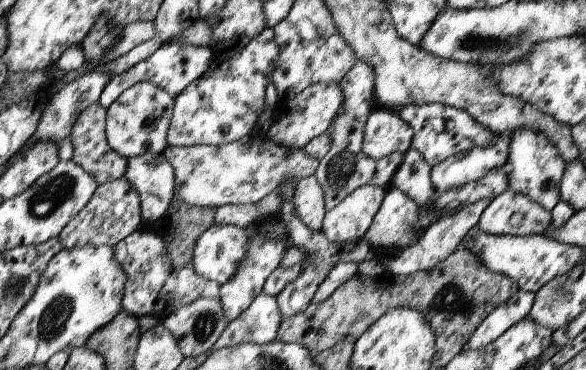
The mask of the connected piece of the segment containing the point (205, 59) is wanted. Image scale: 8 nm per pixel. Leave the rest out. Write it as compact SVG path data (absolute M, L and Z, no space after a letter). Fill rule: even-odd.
M168 43L161 45L150 57L140 61L131 67L128 71L111 77L110 81L104 86L101 96L99 97L100 105L109 109L110 105L116 103L126 89L133 88L134 85L141 82L153 82L154 85L160 86L172 95L178 95L185 91L194 81L198 81L198 77L202 77L202 73L206 73L206 69L211 63L214 51L209 47L196 47L196 45L180 45L180 43Z

